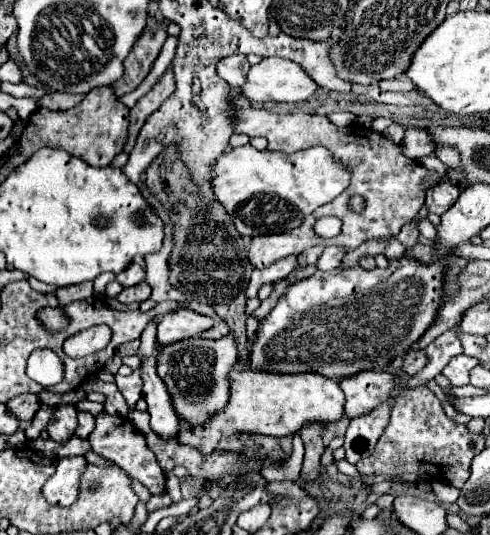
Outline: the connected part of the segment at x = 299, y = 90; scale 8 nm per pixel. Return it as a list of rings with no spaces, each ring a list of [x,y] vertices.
[[[263,58],[247,74],[243,96],[255,102],[301,102],[317,92],[317,82],[295,62]]]

